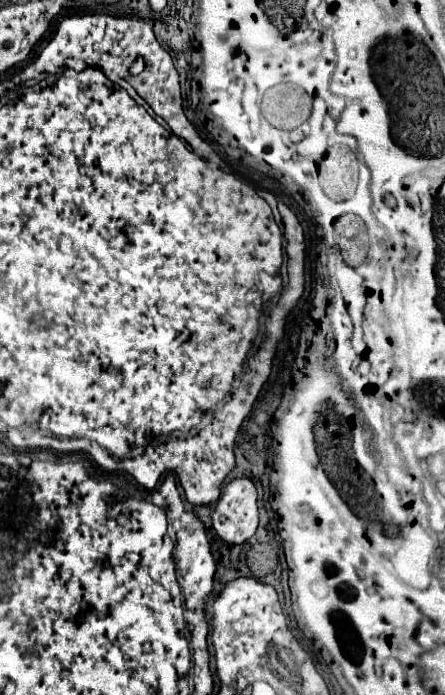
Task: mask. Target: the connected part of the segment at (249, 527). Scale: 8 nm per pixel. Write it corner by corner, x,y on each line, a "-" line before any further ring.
231,479
225,483
211,515
213,531
231,545
251,539
259,525
257,489
251,479

